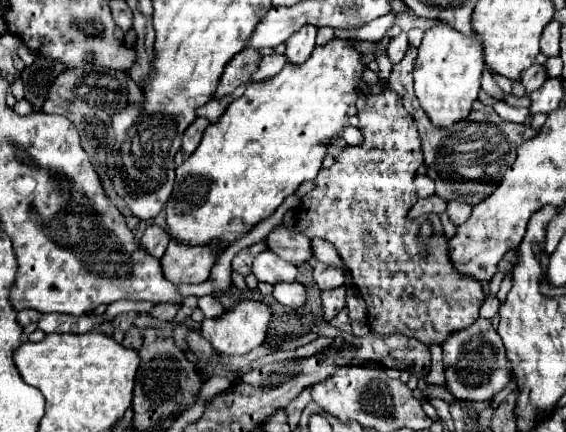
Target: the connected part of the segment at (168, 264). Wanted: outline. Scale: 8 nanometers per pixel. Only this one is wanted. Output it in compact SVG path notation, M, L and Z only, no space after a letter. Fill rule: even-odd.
M172 239L162 261L164 275L174 283L202 283L210 277L212 265L222 253L222 241L210 245L190 245Z

